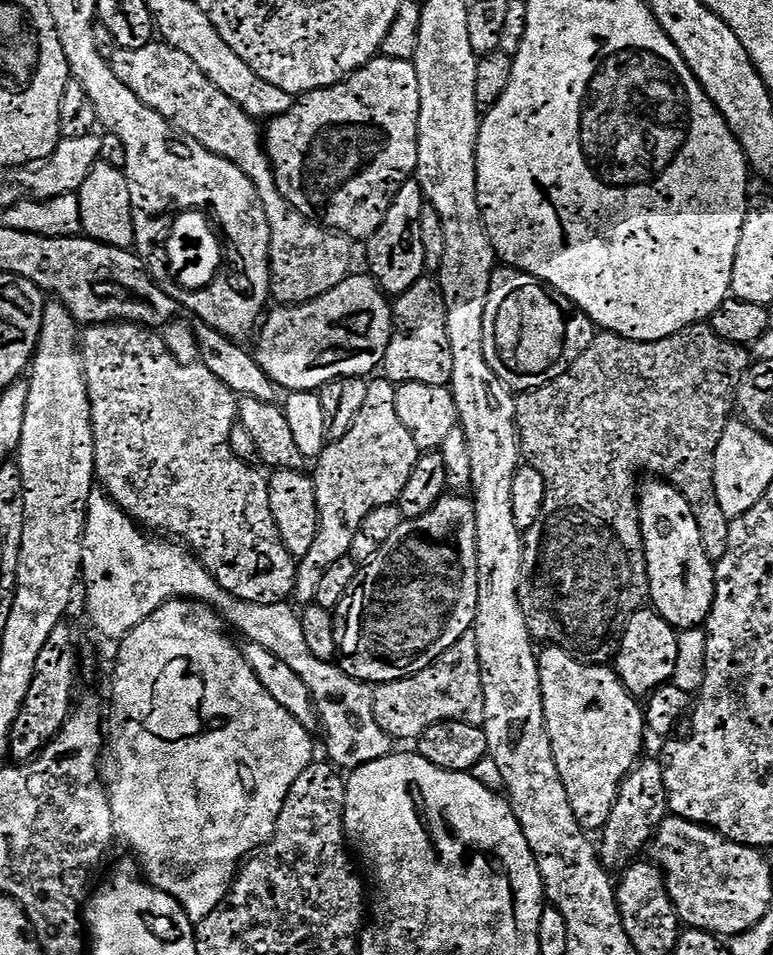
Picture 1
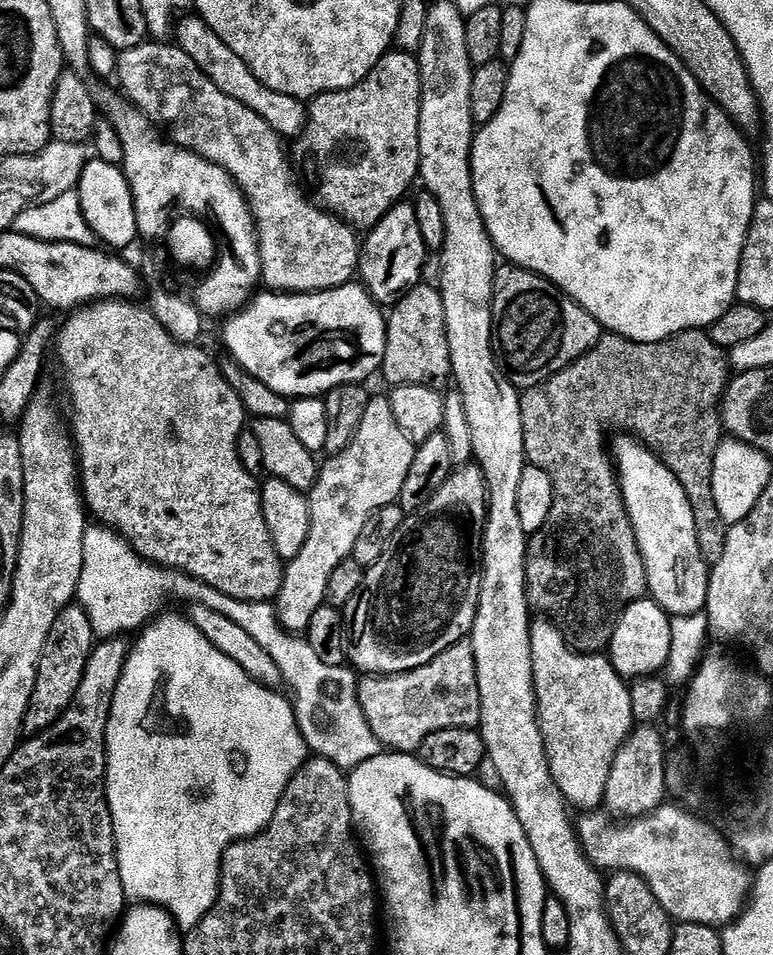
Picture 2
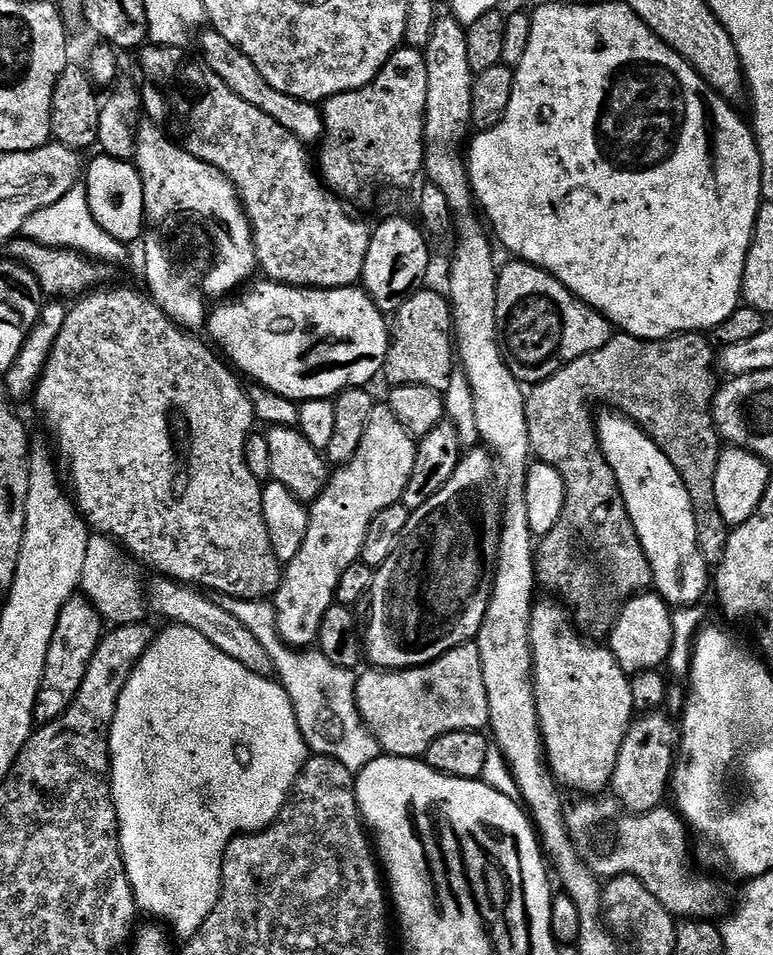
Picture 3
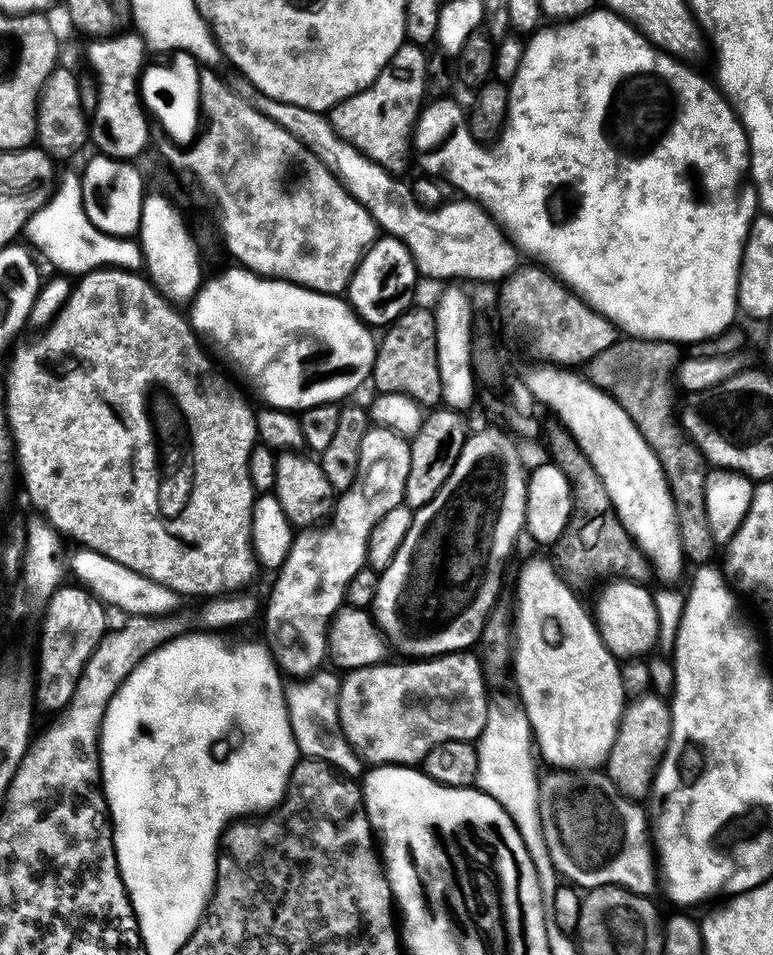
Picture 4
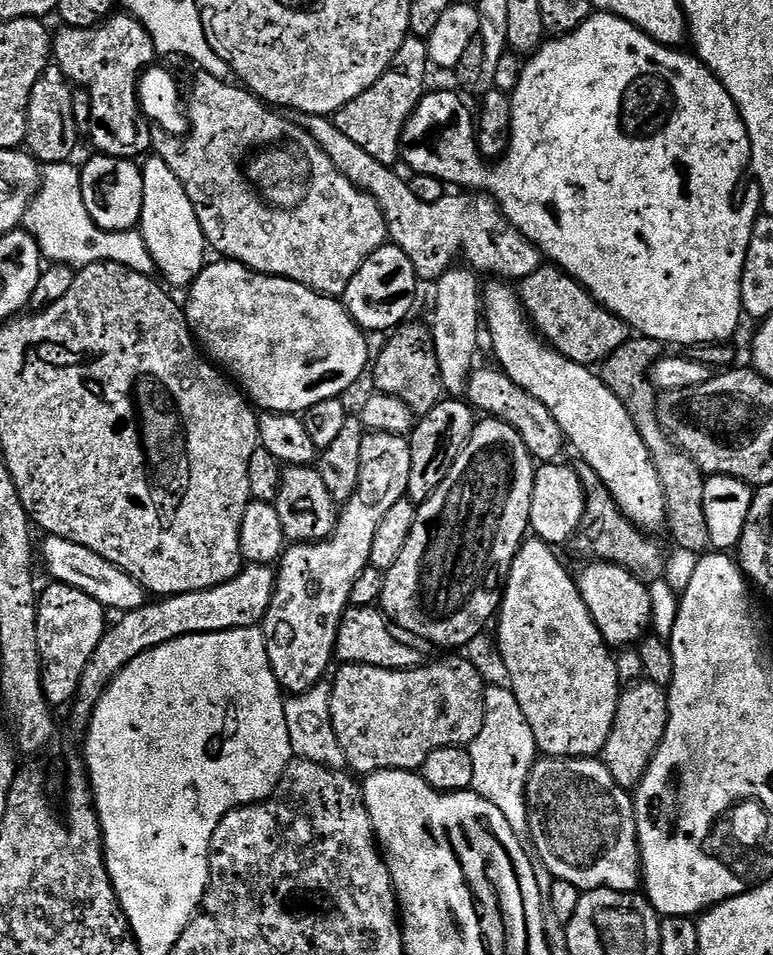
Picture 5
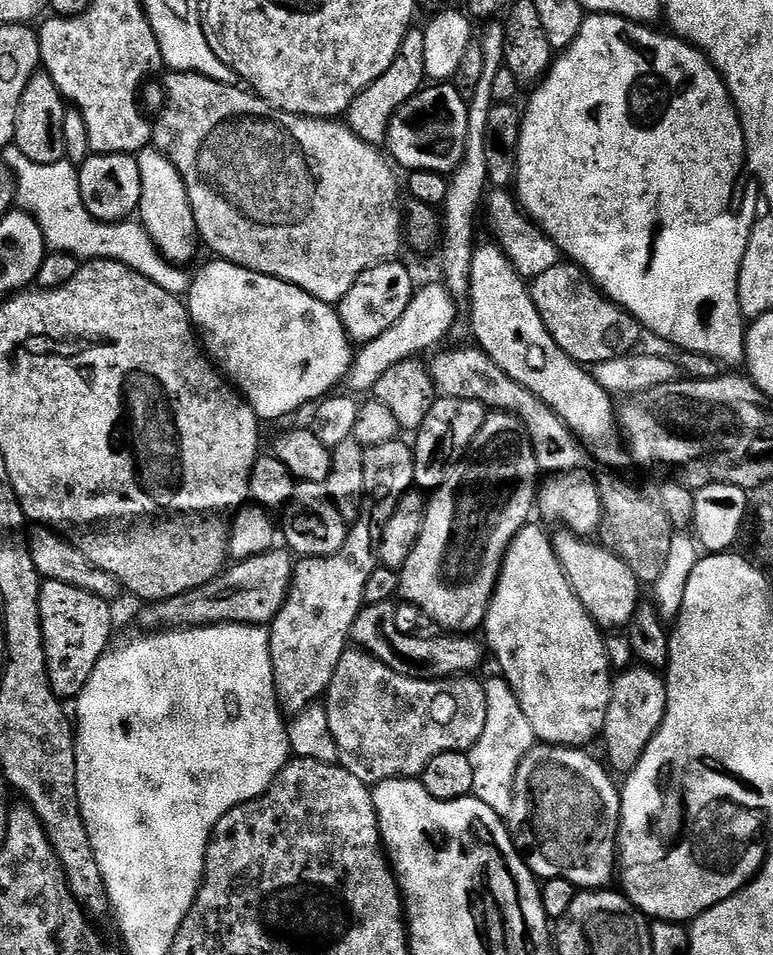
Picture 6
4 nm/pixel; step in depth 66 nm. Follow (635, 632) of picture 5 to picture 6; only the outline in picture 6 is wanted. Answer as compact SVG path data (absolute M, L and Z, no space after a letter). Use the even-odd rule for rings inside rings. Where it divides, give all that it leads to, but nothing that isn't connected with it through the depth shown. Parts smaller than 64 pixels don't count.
M560 530L560 533L552 536L556 557L560 559L566 578L584 609L592 615L601 629L623 629L631 624L636 609L642 603L642 585L622 557L614 555L599 543L591 543L594 543L591 539L578 537L567 530Z

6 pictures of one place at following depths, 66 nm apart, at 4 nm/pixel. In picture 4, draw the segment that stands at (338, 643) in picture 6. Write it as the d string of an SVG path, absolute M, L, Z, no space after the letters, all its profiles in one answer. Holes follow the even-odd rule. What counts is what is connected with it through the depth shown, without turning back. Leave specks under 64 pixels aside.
M360 468L360 472L357 474L357 478L353 483L353 486L348 491L345 491L343 495L335 501L334 511L331 513L330 521L332 520L332 525L329 528L321 529L322 527L316 526L311 530L304 530L299 533L293 539L292 549L290 554L286 558L286 562L278 570L278 575L280 576L276 580L276 585L272 588L272 597L268 600L268 640L267 643L270 645L270 651L283 673L292 675L292 678L306 678L311 674L315 674L325 667L326 661L328 660L328 627L332 625L332 619L338 614L340 608L345 607L348 598L348 587L350 582L354 580L354 574L358 574L364 567L366 567L368 562L368 543L370 542L370 534L374 532L374 520L382 522L380 517L380 512L366 512L364 510L364 494L370 490L368 488L368 468Z

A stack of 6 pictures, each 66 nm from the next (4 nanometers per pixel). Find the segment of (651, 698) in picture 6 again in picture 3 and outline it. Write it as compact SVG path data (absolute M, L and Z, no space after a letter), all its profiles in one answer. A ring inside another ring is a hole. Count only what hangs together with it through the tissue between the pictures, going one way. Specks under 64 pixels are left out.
M658 710L643 713L629 725L627 734L620 744L619 750L614 754L614 770L612 772L613 797L625 811L632 814L651 812L663 803L663 796L667 795L670 784L670 775L674 763L674 747L676 744L676 726L669 718Z

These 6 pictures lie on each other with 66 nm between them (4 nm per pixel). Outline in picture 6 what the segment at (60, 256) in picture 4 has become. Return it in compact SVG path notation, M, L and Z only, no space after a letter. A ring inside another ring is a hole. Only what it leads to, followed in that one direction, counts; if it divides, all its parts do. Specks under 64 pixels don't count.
M14 146L3 149L2 156L5 160L3 163L18 181L14 196L19 207L38 222L44 243L53 253L68 253L84 262L94 259L118 261L150 278L168 293L179 296L187 293L189 273L165 260L142 224L134 220L104 224L89 214L87 204L82 202L80 173L75 163L68 164L67 159L59 160L56 164L30 162L30 158L26 158Z

